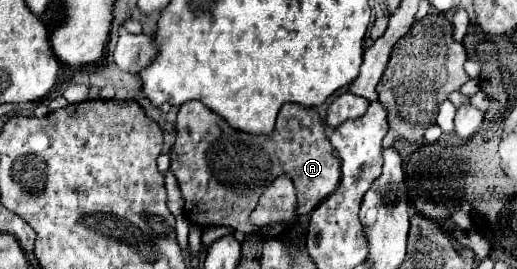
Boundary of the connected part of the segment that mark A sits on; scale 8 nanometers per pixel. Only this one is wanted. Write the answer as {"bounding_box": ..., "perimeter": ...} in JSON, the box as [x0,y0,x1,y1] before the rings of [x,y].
{"bounding_box":[170,100,340,236],"perimeter":[[[192,100],[180,106],[176,134],[170,170],[176,174],[186,200],[184,214],[196,226],[230,226],[242,234],[262,232],[274,236],[290,224],[258,228],[248,220],[266,182],[270,184],[282,172],[288,174],[298,192],[298,214],[312,212],[340,182],[340,160],[330,148],[318,112],[300,104],[282,106],[270,136],[252,136],[234,130],[222,116],[210,112],[202,102]]]}

